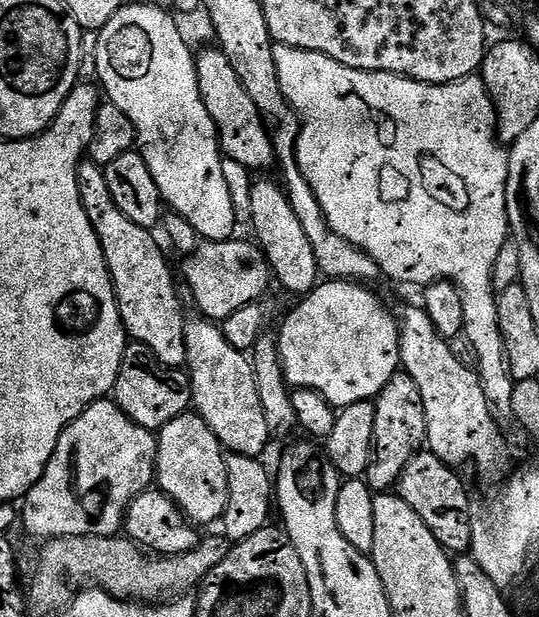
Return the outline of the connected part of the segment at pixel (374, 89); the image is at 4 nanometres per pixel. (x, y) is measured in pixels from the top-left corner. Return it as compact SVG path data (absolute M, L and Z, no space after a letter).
M283 43L274 44L274 60L276 73L280 77L280 89L284 89L284 97L298 113L300 130L298 133L298 164L312 185L312 193L316 193L316 201L320 201L320 209L326 214L326 224L344 241L356 245L361 251L366 251L372 261L376 261L379 272L383 276L395 279L398 283L415 283L418 289L425 289L429 283L438 283L447 279L454 283L464 305L464 339L470 342L474 355L478 358L476 370L482 380L482 387L495 408L509 408L514 378L510 375L510 366L506 363L506 350L500 333L500 325L496 317L496 292L492 281L492 265L496 265L496 257L500 249L511 238L508 209L506 208L506 186L508 185L508 169L510 156L507 148L498 141L498 129L493 114L481 119L482 107L474 103L471 107L446 107L446 98L451 88L440 83L421 83L408 79L404 75L393 75L387 71L361 71L348 65L340 65L340 61L332 61L319 51L305 51L289 47Z

